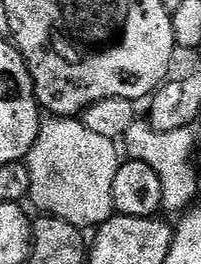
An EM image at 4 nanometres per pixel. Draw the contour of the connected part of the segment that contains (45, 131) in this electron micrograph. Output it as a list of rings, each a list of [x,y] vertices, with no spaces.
[[[43,116],[37,139],[26,158],[32,182],[29,198],[31,204],[34,203],[38,207],[37,210],[43,214],[60,217],[61,220],[83,229],[96,229],[100,224],[106,223],[115,212],[112,184],[120,162],[117,147],[119,149],[115,140],[99,136],[77,118]]]

